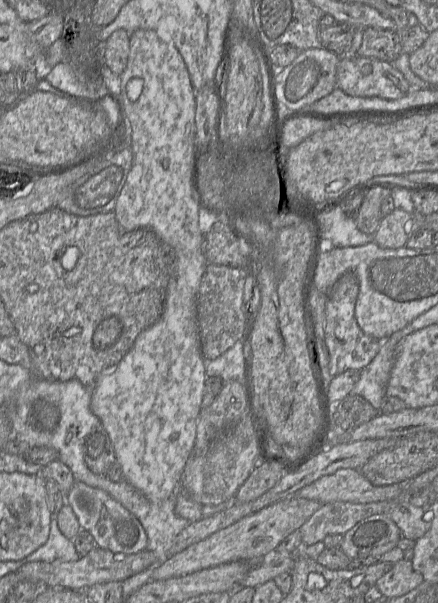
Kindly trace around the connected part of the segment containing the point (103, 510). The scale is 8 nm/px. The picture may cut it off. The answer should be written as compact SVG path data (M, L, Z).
M75 481L65 495L66 502L72 507L81 528L92 534L96 546L119 554L135 554L146 550L148 538L140 521L107 492Z

